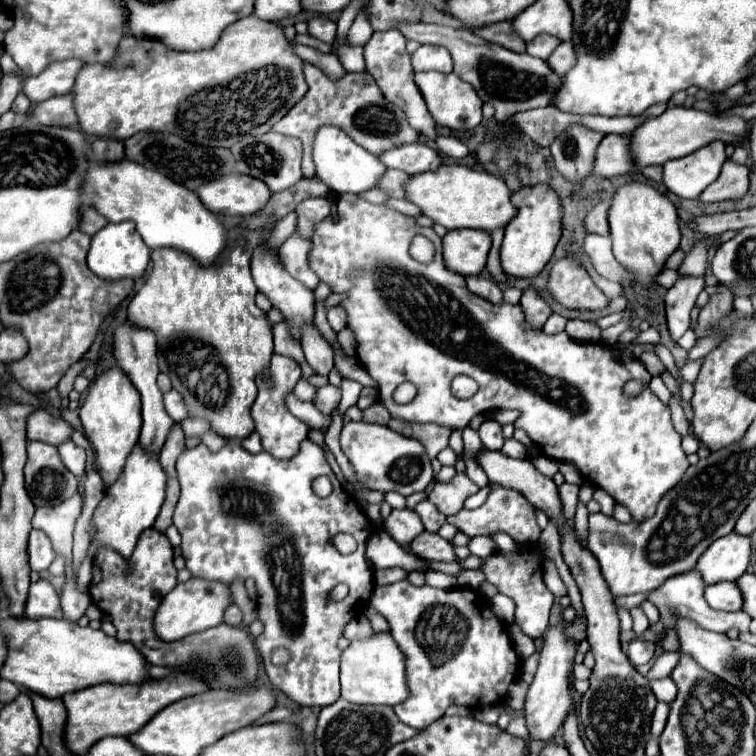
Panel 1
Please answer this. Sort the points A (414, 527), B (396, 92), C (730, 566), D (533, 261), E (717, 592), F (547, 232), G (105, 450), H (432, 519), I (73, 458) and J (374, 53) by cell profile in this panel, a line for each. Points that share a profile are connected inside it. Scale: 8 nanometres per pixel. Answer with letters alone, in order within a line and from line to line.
A
B J
C
D F
E
G
H
I

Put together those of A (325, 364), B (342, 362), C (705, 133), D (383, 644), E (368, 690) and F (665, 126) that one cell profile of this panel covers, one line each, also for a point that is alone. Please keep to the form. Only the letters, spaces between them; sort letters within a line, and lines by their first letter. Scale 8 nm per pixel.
A
B
C F
D E

